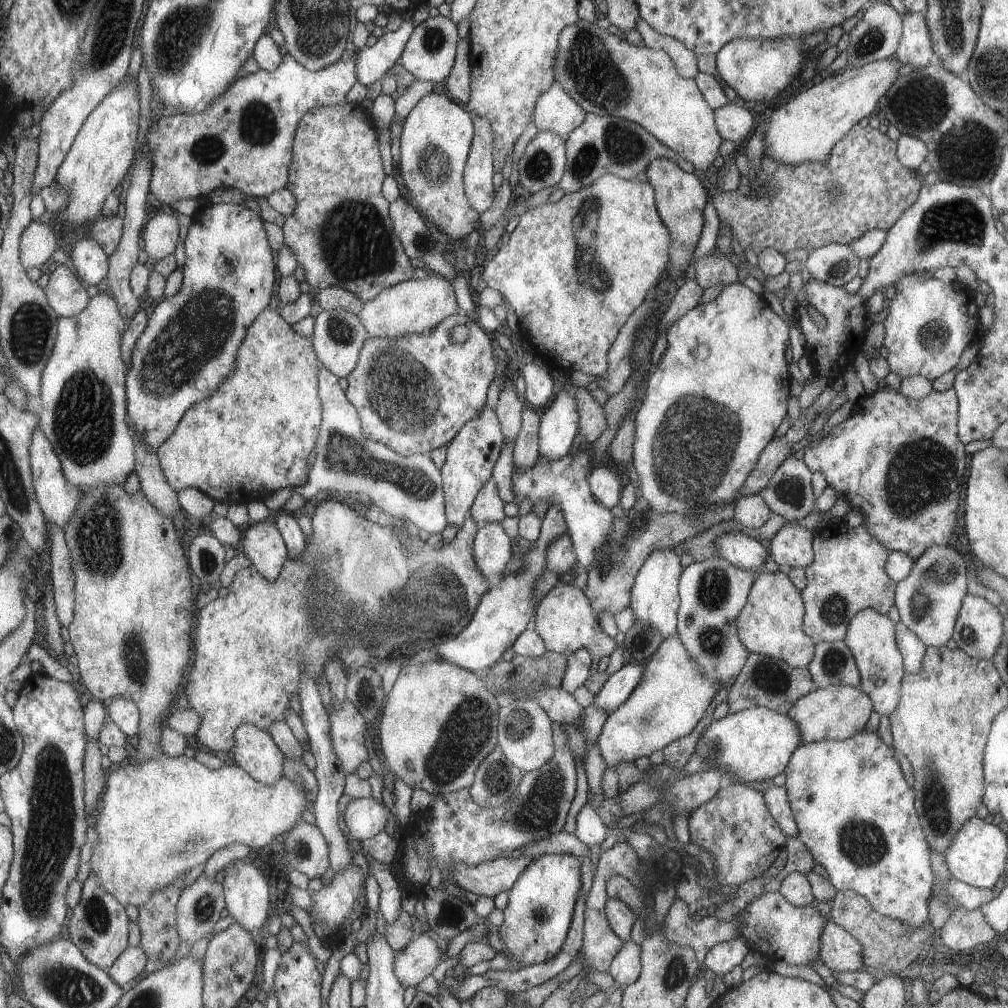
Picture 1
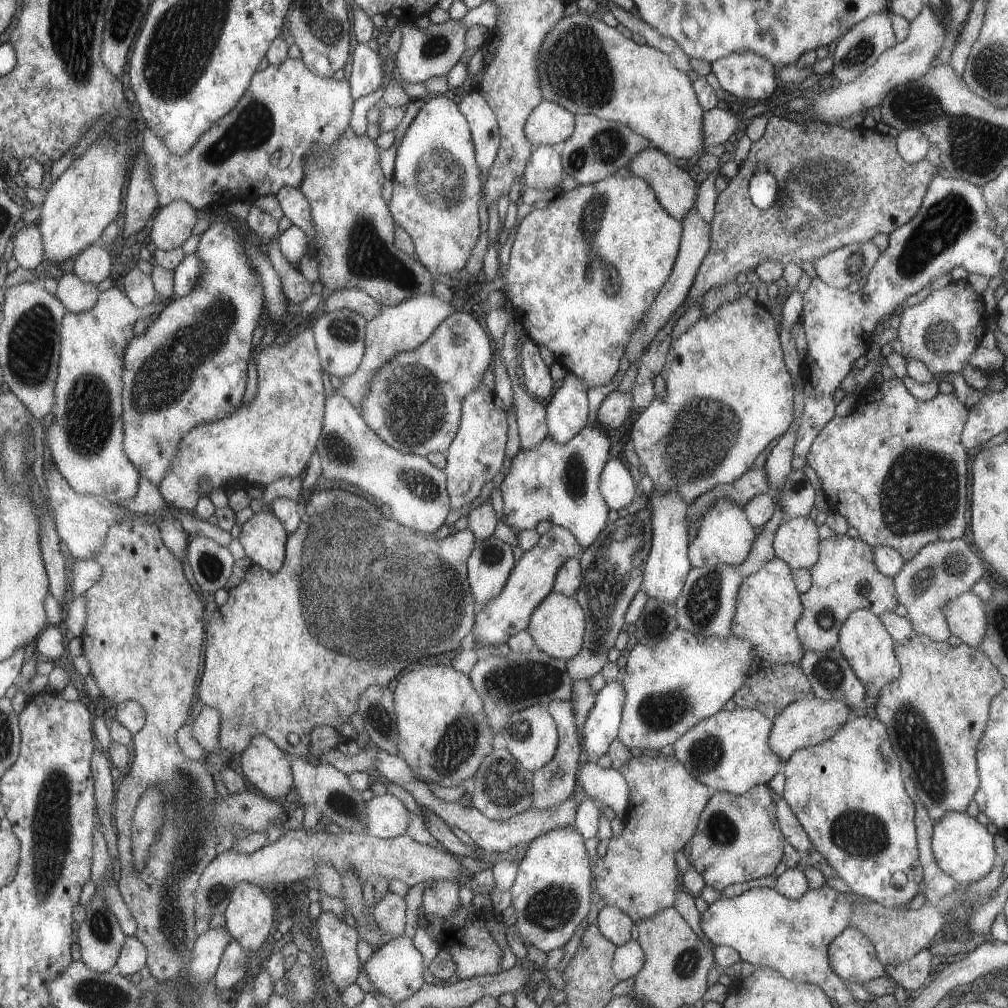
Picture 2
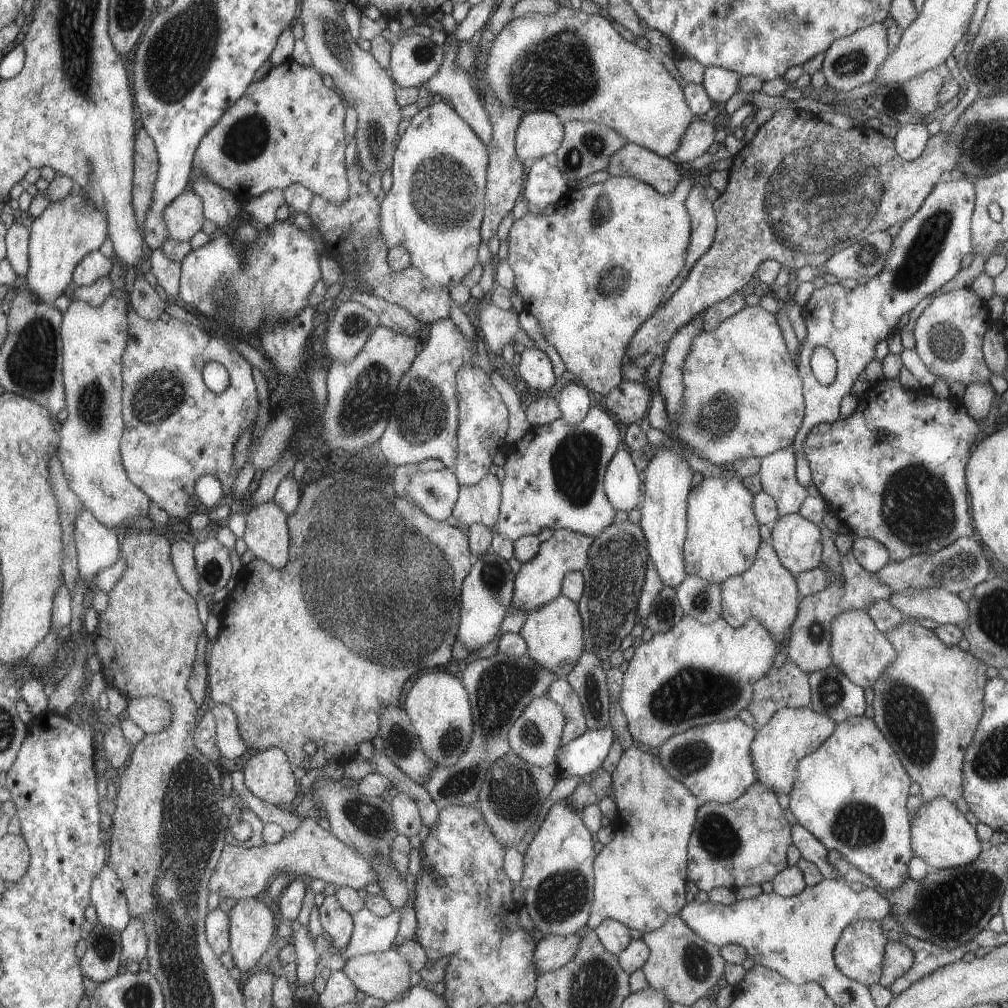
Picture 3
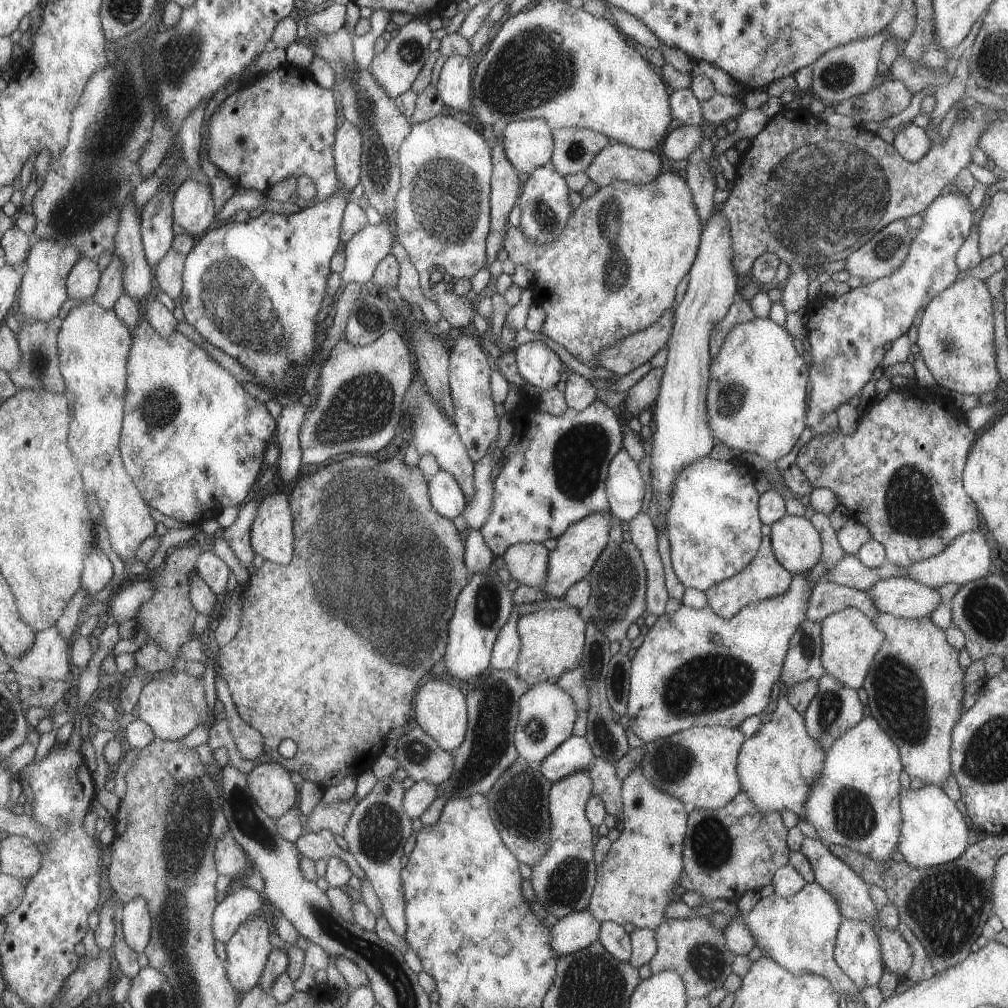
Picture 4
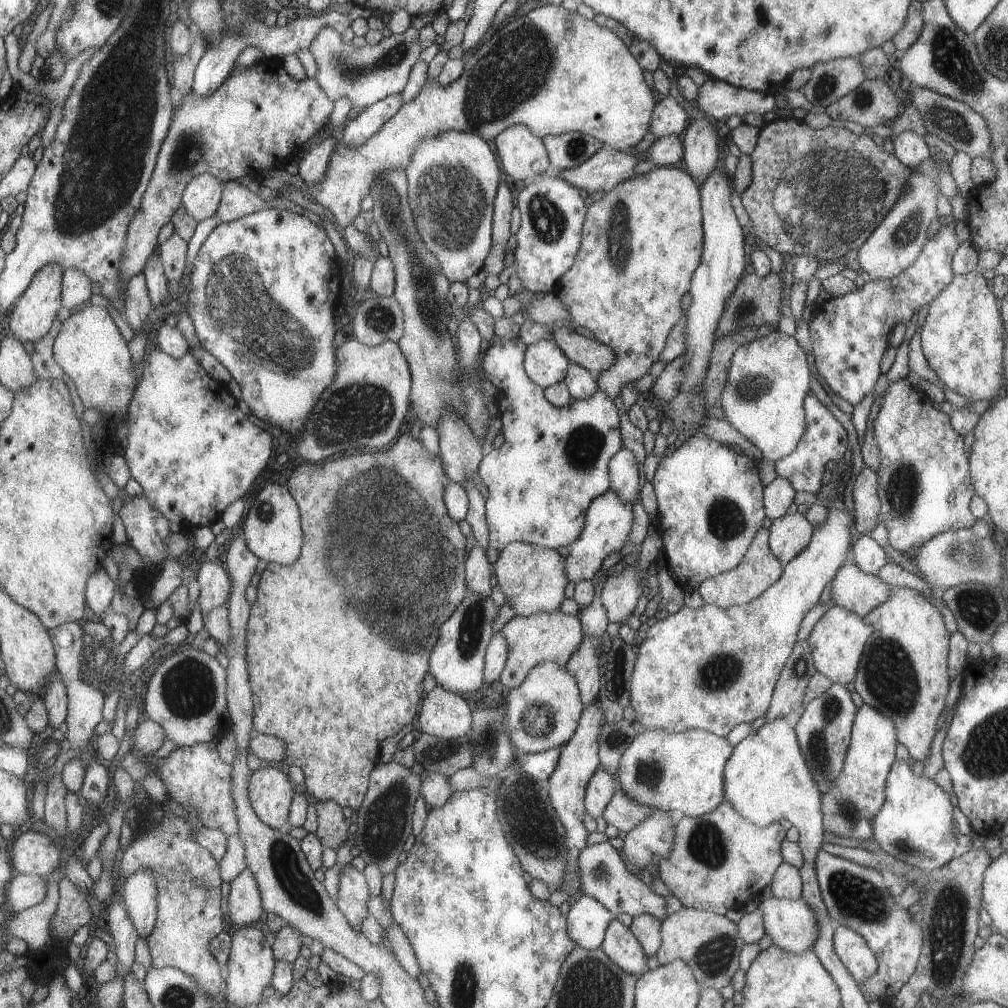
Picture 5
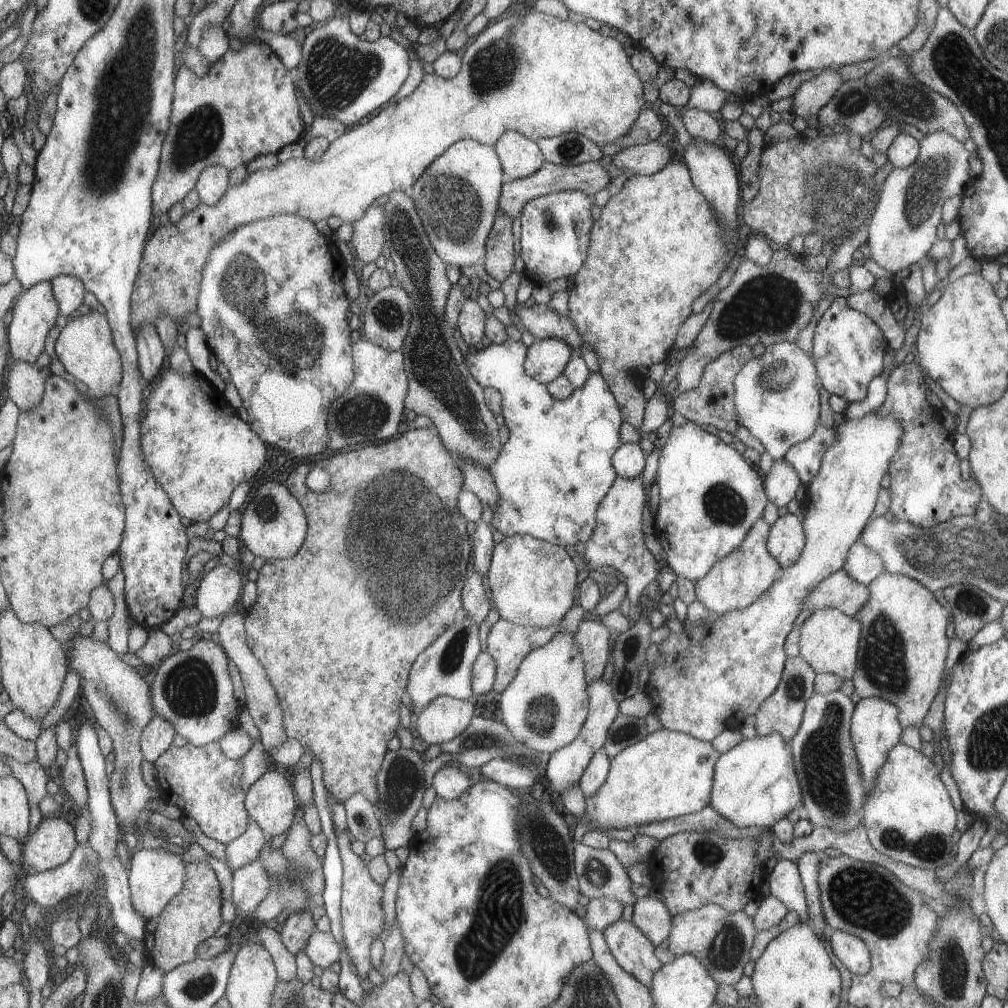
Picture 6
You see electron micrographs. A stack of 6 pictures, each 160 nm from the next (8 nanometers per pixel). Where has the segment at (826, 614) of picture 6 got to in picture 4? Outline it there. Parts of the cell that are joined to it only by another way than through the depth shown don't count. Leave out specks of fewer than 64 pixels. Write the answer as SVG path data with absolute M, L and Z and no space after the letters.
M847 607L828 614L820 621L820 659L825 673L841 685L857 690L863 686L874 654L884 641L884 632L875 626L872 619L857 608Z

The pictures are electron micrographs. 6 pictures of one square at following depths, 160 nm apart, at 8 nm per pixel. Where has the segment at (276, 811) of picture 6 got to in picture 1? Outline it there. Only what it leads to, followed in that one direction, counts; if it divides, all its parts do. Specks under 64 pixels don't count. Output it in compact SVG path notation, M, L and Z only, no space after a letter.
M241 725L236 730L234 758L259 782L273 786L283 777L285 753L277 746L272 734L257 725Z

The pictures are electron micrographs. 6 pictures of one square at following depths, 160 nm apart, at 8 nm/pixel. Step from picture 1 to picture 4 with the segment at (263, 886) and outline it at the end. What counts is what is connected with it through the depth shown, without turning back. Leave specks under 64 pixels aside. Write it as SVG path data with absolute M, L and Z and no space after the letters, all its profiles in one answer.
M263 917L251 918L240 926L226 944L226 971L229 980L243 996L260 984L268 964L271 946L271 926Z

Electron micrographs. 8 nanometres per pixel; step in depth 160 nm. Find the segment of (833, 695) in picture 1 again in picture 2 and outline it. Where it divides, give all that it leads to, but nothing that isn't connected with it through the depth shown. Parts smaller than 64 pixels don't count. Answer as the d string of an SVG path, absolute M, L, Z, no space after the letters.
M807 696L790 702L772 718L772 730L768 734L768 745L782 760L783 764L797 749L810 747L835 734L845 721L849 720L849 709L843 701L824 701L815 696Z

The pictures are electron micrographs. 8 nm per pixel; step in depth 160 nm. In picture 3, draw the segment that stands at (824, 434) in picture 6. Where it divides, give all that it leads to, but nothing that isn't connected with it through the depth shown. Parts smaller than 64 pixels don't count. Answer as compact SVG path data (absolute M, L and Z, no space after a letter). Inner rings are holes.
M969 178L939 182L924 198L917 212L909 217L892 238L884 267L863 285L846 289L839 284L824 284L813 289L801 307L806 336L798 352L800 377L804 378L804 424L792 442L794 473L804 487L812 483L811 470L803 451L804 438L809 429L820 423L832 423L839 416L840 400L851 390L861 370L873 360L877 340L889 336L897 320L909 312L922 298L937 291L951 280L960 269L960 260L974 251L971 249L969 222L974 202L973 181ZM815 347L829 350L836 360L833 382L822 385L815 380L810 369L810 356Z

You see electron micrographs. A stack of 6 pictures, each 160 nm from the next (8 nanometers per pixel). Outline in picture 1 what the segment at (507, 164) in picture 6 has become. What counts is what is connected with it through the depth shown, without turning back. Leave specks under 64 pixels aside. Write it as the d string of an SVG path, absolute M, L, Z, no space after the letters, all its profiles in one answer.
M557 84L541 94L533 110L537 132L549 131L566 137L584 121L586 112Z

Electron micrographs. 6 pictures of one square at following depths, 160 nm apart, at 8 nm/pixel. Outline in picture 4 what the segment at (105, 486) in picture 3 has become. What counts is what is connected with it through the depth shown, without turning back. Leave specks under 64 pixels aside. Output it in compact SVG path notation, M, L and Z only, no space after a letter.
M97 302L76 303L64 318L58 334L60 369L66 380L66 391L74 394L74 417L72 418L69 442L84 476L88 495L95 494L101 508L101 524L105 526L111 546L126 565L136 558L141 544L155 534L157 520L151 514L150 504L145 500L126 469L120 440L124 425L126 397L128 392L128 364L132 356L134 338L129 328L119 320L115 310L106 309Z

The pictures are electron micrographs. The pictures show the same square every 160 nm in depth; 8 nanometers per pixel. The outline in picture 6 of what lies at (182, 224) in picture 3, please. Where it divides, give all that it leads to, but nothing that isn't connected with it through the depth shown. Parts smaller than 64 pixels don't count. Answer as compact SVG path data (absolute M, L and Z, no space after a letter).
M213 165L201 173L196 189L203 203L217 204L230 189L230 170L223 165Z

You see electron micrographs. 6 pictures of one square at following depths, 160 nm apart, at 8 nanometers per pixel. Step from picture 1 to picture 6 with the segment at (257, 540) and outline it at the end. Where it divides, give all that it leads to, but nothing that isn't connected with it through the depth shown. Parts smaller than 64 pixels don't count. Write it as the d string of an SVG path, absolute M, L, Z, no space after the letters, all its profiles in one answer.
M268 481L262 484L248 504L241 521L239 538L243 546L256 556L269 559L290 559L301 550L308 536L308 516L301 501L287 485Z

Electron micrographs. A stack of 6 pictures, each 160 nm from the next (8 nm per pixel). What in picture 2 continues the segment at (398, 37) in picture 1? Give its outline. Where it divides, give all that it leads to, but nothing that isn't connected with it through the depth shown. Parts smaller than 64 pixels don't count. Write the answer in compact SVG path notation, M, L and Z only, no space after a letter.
M358 43L354 48L352 66L347 75L355 100L367 97L381 86L384 62L385 58L379 56L379 51L369 48L367 43Z

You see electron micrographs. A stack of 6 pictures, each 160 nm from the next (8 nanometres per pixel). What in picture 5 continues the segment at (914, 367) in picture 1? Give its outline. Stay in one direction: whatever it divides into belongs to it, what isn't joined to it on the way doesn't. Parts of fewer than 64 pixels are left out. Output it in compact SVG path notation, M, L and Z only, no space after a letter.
M979 270L953 275L929 303L919 330L921 350L929 368L941 384L971 402L992 402L1001 388L1003 326L997 301Z

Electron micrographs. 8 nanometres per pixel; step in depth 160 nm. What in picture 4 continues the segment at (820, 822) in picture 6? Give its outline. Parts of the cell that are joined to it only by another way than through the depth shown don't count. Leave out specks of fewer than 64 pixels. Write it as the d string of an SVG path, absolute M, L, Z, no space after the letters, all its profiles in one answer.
M824 673L817 680L817 692L801 714L803 714L804 727L808 731L808 735L818 741L818 745L825 754L837 737L840 737L862 719L863 705L859 702L855 690L841 685L831 675Z

